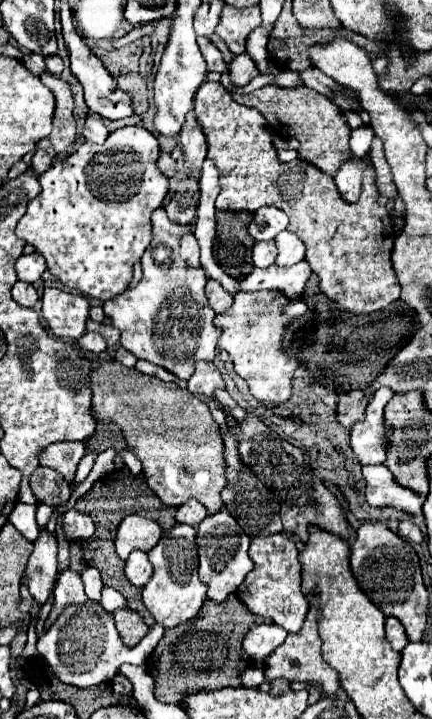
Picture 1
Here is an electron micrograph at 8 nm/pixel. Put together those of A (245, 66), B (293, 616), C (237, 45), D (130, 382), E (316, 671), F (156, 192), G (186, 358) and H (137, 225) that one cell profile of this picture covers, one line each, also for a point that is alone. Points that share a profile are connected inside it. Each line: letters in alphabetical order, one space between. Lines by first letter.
A
B
C
D
E
F H
G

